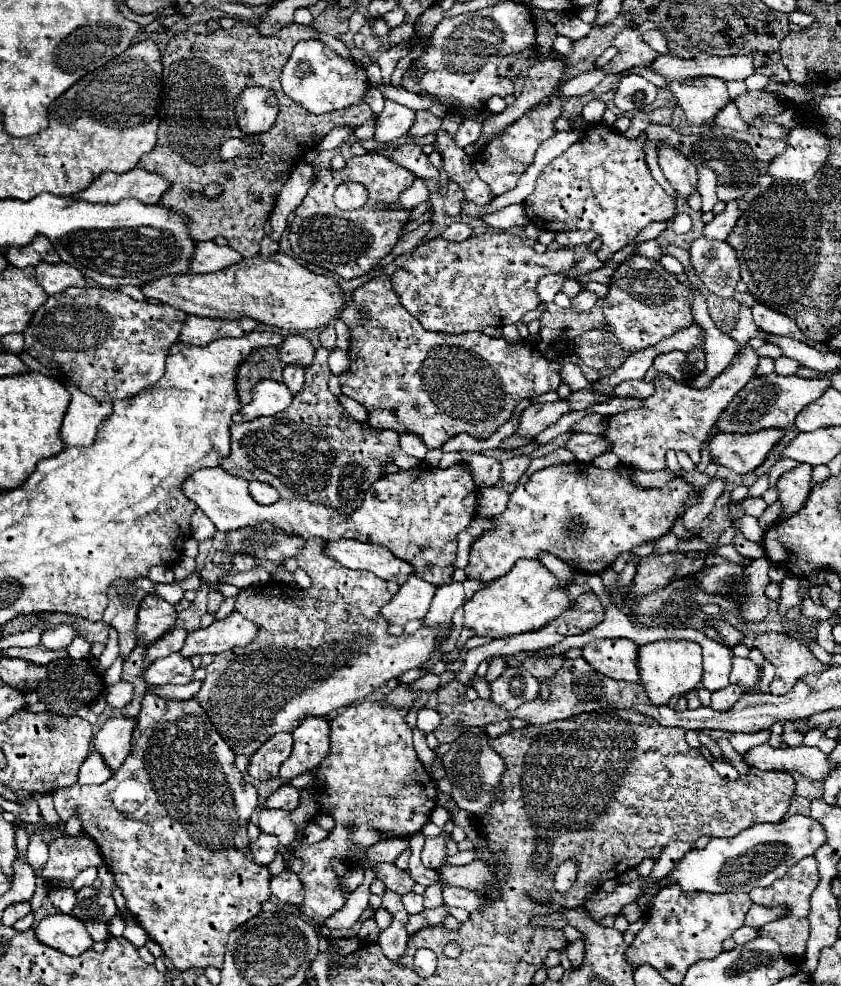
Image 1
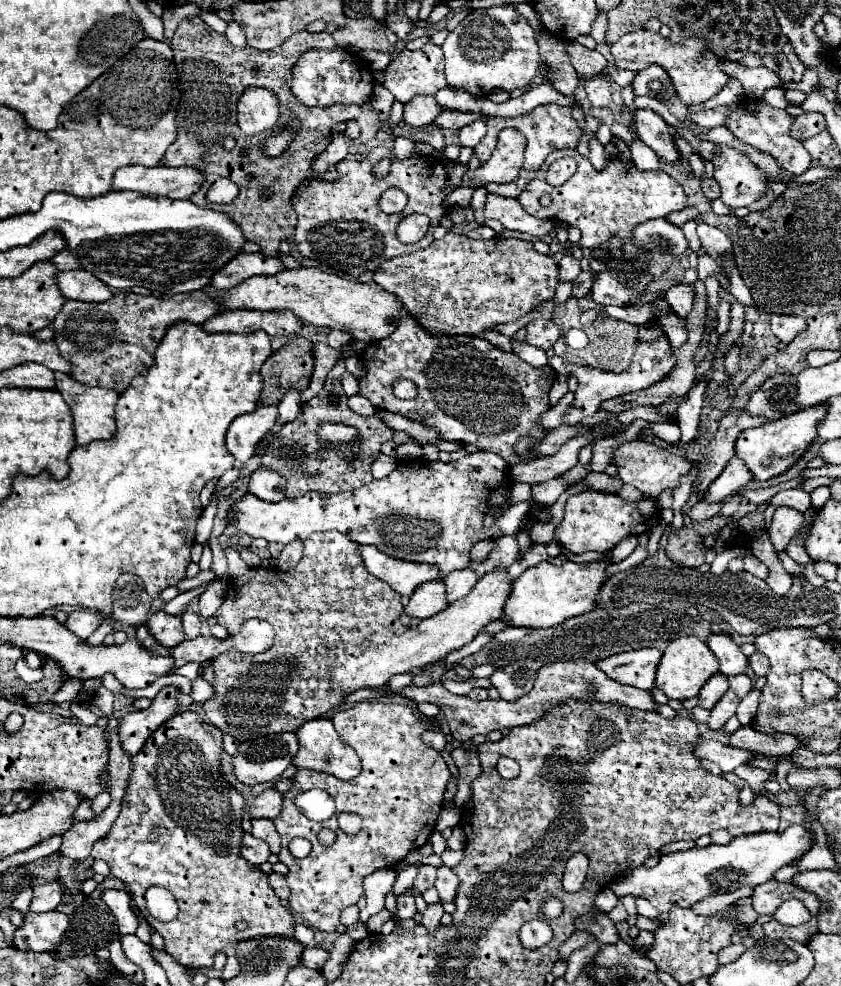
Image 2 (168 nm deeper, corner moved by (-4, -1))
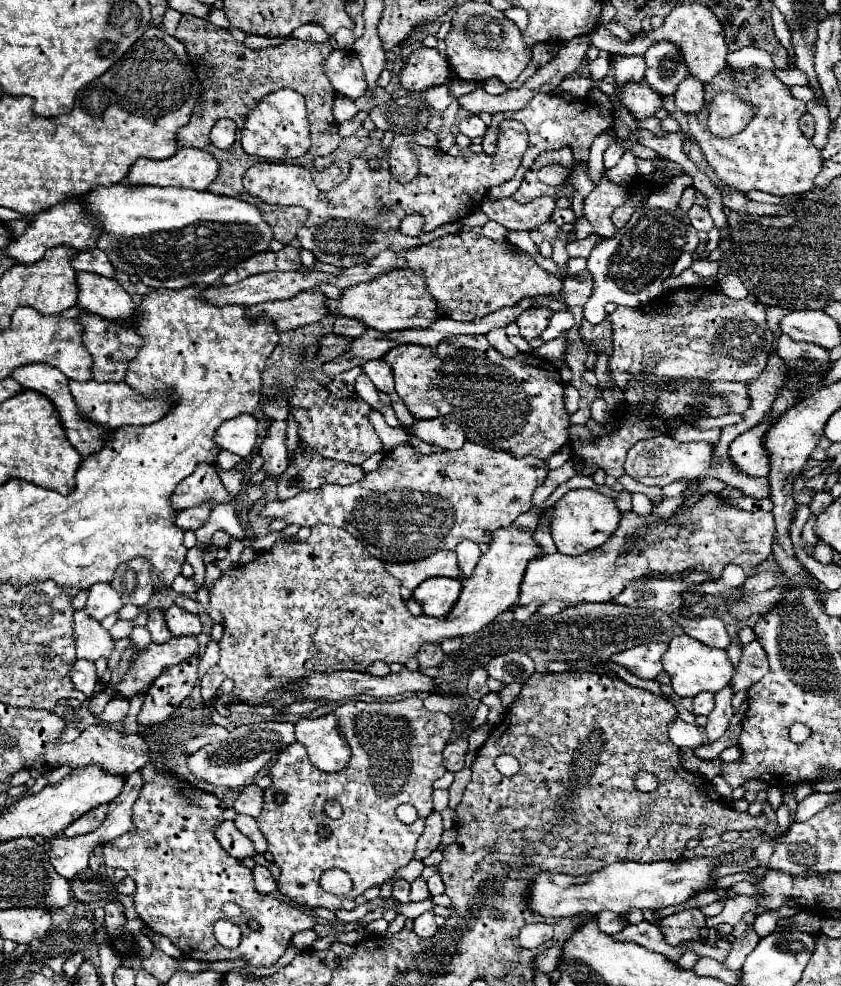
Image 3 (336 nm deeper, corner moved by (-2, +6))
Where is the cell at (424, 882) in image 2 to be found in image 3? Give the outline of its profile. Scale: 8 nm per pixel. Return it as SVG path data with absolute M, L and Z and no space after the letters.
M417 877L413 883L411 883L411 901L423 901L423 899L429 899L431 893L427 889L427 881L423 877Z

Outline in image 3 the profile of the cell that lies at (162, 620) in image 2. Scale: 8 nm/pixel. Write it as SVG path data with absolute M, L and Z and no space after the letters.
M171 605L165 611L165 623L167 629L171 631L173 637L183 637L183 635L199 635L201 633L201 621L197 615L191 615L189 611Z

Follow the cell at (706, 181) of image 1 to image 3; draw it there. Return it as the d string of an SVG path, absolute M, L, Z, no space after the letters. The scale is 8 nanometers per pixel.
M650 117L645 121L639 121L637 119L635 120L639 129L650 130L654 135L657 135L658 137L665 137L667 135L667 133L661 128L660 120L656 117Z

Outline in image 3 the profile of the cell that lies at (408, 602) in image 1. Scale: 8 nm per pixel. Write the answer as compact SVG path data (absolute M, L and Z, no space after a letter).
M433 577L429 581L423 581L417 587L417 593L413 591L413 599L423 607L425 615L433 617L445 617L453 603L457 601L461 593L461 581L449 579L449 577Z

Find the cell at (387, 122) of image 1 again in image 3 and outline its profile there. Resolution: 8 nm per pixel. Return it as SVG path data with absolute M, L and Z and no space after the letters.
M433 85L433 89L425 91L425 101L433 111L445 111L453 99L455 97L453 97L449 85Z

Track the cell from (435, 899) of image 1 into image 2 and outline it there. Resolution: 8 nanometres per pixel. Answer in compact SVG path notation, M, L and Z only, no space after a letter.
M429 904L427 910L423 912L423 926L433 932L435 928L439 928L439 920L443 916L443 906L441 904Z

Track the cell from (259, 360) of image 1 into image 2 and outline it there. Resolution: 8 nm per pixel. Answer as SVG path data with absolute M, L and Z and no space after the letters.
M291 336L291 340L279 352L267 358L261 374L263 406L277 406L291 388L303 392L313 374L313 344L301 336Z

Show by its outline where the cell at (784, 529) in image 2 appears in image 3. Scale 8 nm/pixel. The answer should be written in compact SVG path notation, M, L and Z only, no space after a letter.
M713 493L705 495L695 507L683 509L665 521L659 521L653 515L639 517L637 513L627 511L623 513L617 531L609 537L609 541L605 541L605 545L601 545L601 549L593 549L579 557L553 553L531 559L521 581L519 603L605 603L615 599L621 589L635 579L641 579L649 573L689 571L697 563L701 563L705 571L713 575L713 579L721 577L721 571L727 563L737 563L747 575L751 575L751 567L759 565L771 555L775 533L773 513L739 511L721 503L721 499Z

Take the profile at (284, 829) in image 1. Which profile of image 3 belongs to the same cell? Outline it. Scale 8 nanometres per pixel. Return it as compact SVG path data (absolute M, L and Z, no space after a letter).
M237 815L235 817L235 827L253 841L255 845L255 851L257 853L265 853L267 851L267 841L265 841L265 835L261 833L257 821L253 817L247 817L247 815Z

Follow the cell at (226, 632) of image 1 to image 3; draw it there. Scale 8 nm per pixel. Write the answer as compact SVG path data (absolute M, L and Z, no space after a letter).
M173 637L163 645L151 643L145 651L141 651L129 665L127 681L117 685L117 695L131 699L133 695L147 691L149 685L161 675L165 667L177 665L193 655L197 655L199 643L197 637Z

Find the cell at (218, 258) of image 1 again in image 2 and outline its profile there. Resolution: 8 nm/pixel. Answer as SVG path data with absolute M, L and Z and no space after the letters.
M243 254L231 260L223 272L217 272L211 280L211 284L219 290L229 290L235 288L237 284L245 282L251 276L259 274L275 274L283 272L285 266L279 256L265 256L265 254Z

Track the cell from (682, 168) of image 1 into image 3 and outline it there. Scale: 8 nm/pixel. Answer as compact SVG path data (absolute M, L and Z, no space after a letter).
M645 83L623 85L619 87L619 91L621 91L619 103L627 105L627 109L639 121L655 117L655 113L661 109L661 97L653 89L649 89Z

